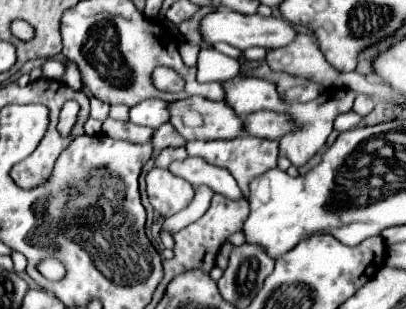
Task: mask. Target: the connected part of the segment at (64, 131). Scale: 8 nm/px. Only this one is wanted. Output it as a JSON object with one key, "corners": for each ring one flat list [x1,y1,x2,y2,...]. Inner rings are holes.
{"corners":[[66,101,64,107,62,107,62,113,60,113,60,123,58,123,58,131,62,137,68,137,72,127,76,125,76,119,78,119,78,111,80,111,80,105,76,101]]}

